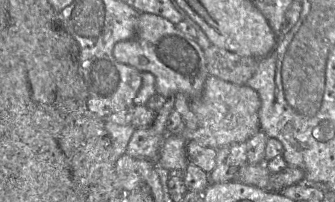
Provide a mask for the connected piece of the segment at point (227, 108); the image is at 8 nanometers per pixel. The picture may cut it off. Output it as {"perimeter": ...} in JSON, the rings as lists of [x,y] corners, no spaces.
{"perimeter":[[[212,75],[205,80],[203,93],[197,100],[190,101],[190,107],[198,120],[198,127],[190,130],[185,127],[181,132],[187,141],[213,148],[218,151],[232,144],[243,144],[259,131],[259,94],[247,85],[235,85]]]}

